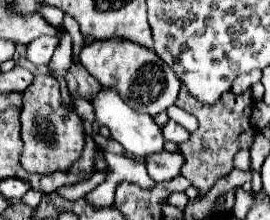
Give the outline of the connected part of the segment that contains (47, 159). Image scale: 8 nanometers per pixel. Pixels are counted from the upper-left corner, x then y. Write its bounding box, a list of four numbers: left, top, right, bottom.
[22,75,84,173]

